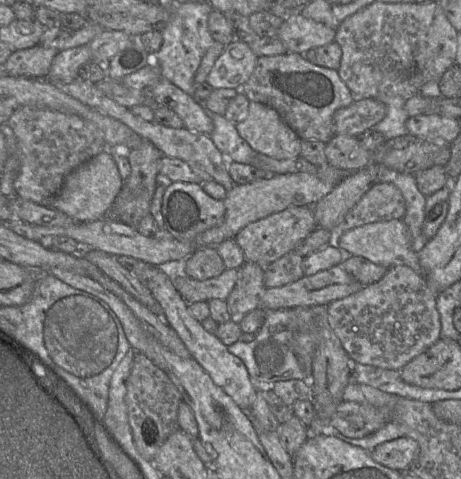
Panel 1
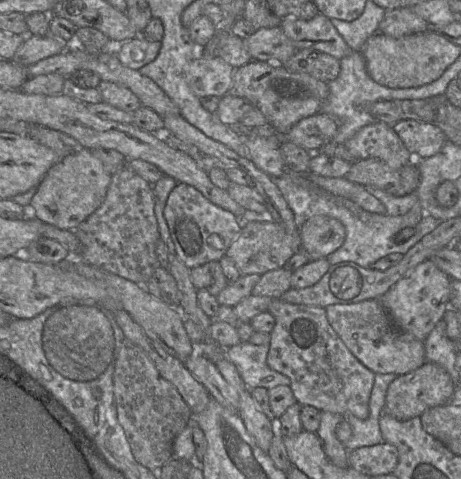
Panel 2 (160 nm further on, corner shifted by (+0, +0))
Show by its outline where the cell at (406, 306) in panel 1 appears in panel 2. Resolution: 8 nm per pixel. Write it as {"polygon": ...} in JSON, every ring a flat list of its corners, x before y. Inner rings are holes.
{"polygon":[[380,299,325,307,327,319,350,352,374,373,409,373,426,362,424,341,397,330]]}

